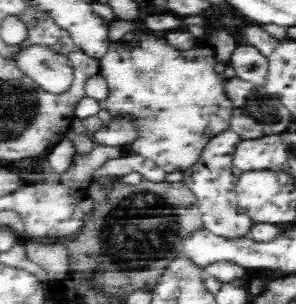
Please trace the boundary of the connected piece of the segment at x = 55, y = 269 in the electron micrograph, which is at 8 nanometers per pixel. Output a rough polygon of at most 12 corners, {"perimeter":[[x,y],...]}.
{"perimeter":[[24,240],[28,260],[46,272],[48,282],[66,280],[66,244]]}

